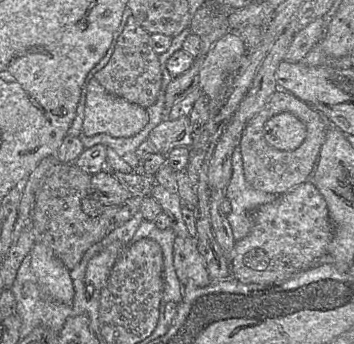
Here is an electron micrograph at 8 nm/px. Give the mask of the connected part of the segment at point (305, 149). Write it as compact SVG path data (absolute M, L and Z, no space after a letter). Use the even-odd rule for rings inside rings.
M277 89L242 131L238 147L241 149L243 174L246 182L255 190L278 196L308 181L325 140L327 126L327 120L316 109L293 94ZM284 112L295 115L306 127L306 137L302 144L289 152L270 147L264 139L266 122L273 116Z

